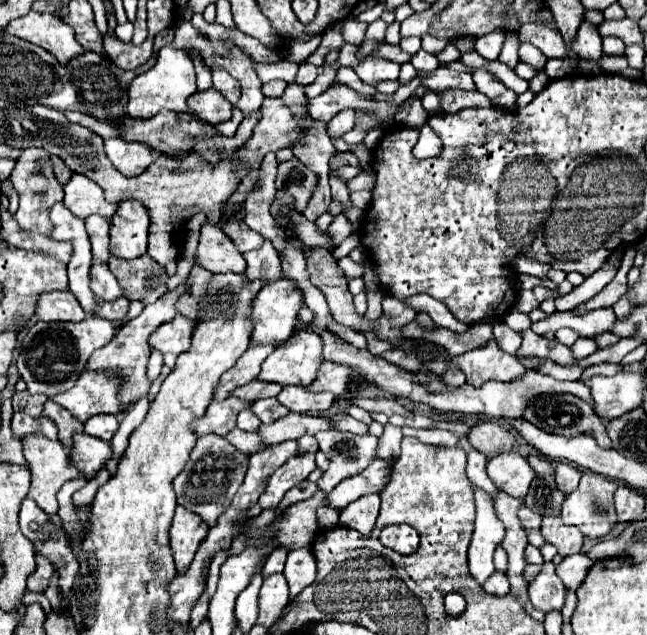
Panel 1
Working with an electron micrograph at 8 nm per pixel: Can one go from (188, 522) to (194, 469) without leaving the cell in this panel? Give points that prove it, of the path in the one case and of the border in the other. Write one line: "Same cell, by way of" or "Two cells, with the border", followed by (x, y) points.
Two cells, with the border (177, 505), (181, 505), (182, 507), (188, 509), (188, 511), (191, 511), (192, 513), (199, 515), (204, 520), (204, 523), (207, 523), (209, 530)

